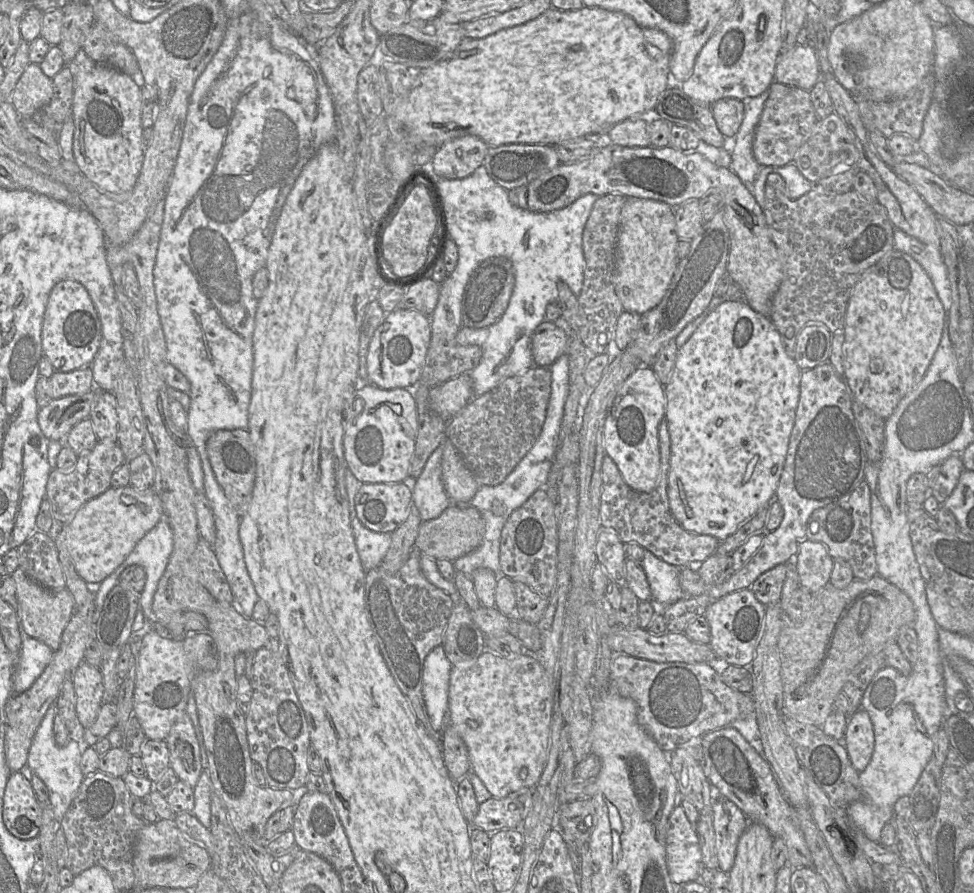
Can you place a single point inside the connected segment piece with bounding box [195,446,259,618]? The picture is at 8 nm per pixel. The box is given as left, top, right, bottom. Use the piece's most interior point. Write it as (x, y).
(229, 552)

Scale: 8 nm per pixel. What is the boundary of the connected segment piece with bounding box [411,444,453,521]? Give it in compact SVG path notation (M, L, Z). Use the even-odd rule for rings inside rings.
M441 444L428 458L419 477L411 483L413 505L422 521L437 518L453 503L442 481L442 452Z

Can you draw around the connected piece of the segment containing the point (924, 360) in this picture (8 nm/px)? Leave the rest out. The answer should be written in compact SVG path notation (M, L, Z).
M892 249L891 251L889 251L875 265L873 265L862 274L858 282L855 284L849 297L844 326L845 342L843 345L843 378L849 388L849 391L851 392L852 399L861 403L862 405L873 411L876 415L880 416L882 419L887 419L893 413L900 400L908 392L915 388L925 375L928 366L940 343L943 324L944 309L928 274L925 272L922 266L908 254L896 249Z

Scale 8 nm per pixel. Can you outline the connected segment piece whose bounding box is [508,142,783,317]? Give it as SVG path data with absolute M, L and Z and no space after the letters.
M603 142L602 146L599 146L589 158L571 164L560 163L528 184L508 191L508 196L510 202L518 208L531 212L551 212L570 205L588 193L598 197L619 193L627 198L664 202L672 207L679 206L689 200L699 200L710 194L718 194L722 199L724 221L730 236L727 274L739 286L743 292L744 300L754 311L767 317L770 316L772 297L783 280L783 266L776 245L771 239L763 210L732 170L717 166L697 152L685 153L685 151L676 150L669 145L663 148L625 147Z

